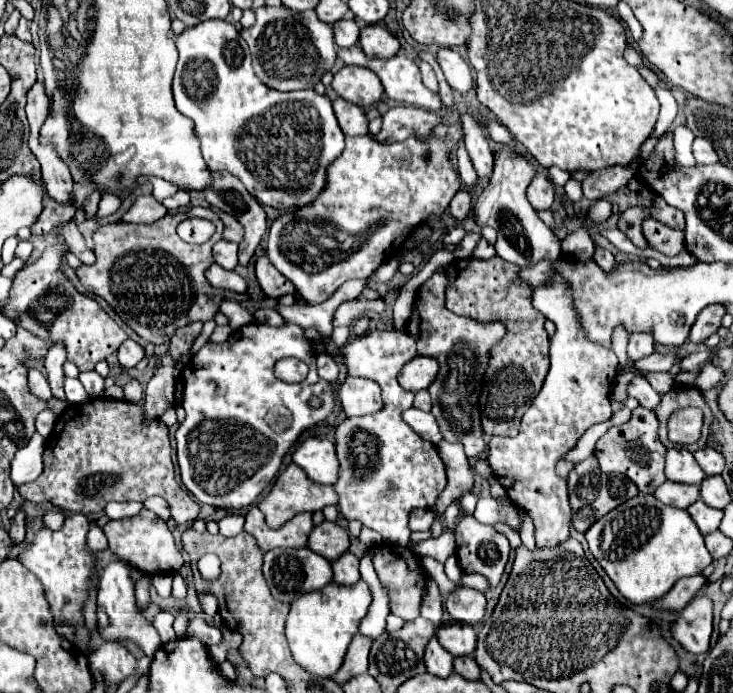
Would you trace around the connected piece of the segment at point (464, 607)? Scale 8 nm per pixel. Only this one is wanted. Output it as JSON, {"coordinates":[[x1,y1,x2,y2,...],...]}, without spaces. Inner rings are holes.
{"coordinates":[[457,587,447,595,445,609,455,621,475,625,485,615,485,595,469,587]]}

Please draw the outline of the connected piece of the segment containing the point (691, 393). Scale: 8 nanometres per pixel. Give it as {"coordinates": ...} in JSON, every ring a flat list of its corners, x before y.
{"coordinates":[[673,385,671,391,661,393,661,403,657,405,655,413,659,417,659,441,671,449,673,443,667,439,667,419,675,409,681,407,701,407,705,411,705,425,709,427,713,421,713,413,711,409,707,411,707,403,703,399,703,393,697,387,685,387,685,385]]}

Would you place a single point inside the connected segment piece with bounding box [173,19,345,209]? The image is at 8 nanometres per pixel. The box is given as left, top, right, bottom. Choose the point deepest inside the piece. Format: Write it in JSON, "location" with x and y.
{"location":[280,145]}

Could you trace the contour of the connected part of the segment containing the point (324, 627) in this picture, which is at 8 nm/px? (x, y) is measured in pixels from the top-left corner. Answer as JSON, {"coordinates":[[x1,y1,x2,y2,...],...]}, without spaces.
{"coordinates":[[357,581,357,585,341,587,329,583,321,591,313,591,301,595,295,603,291,603,291,611,287,617,287,641,295,661,313,675,331,677,343,665,343,657,353,635,359,631,359,623,369,609,371,593,365,581]]}

